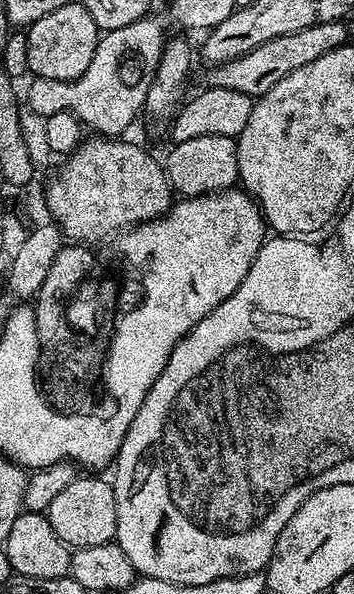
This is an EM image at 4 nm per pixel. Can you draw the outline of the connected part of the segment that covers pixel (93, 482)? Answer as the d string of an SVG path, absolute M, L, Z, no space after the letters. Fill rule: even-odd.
M79 475L65 491L57 494L57 499L49 503L45 510L49 523L53 523L53 531L57 531L57 539L61 539L72 550L81 547L97 547L101 543L115 541L117 531L117 499L115 486L110 480L102 481L99 475Z

